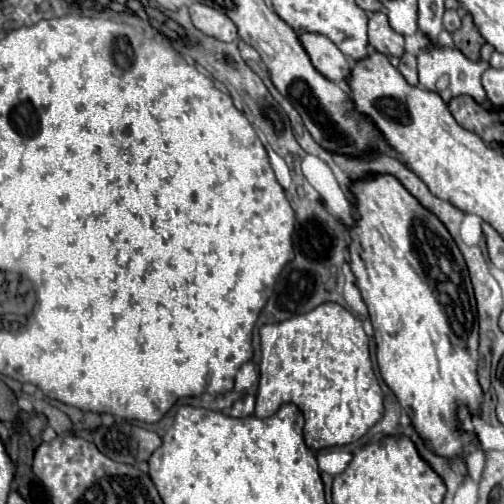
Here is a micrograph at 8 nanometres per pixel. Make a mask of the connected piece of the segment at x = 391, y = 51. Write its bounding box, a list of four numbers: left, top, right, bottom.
[368,11,404,57]

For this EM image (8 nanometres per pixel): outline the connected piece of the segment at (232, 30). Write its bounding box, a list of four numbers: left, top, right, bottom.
[190,3,238,41]

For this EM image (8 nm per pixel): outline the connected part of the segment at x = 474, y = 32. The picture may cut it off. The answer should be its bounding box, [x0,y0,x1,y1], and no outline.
[452,9,484,61]

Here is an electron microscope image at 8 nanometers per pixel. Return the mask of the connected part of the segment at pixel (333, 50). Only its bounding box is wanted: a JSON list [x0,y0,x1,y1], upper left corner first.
[298,31,350,81]

